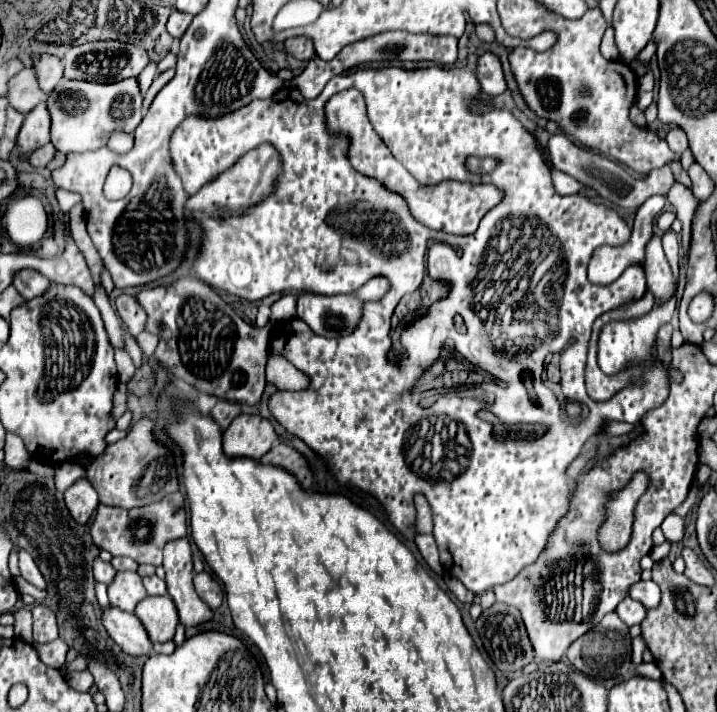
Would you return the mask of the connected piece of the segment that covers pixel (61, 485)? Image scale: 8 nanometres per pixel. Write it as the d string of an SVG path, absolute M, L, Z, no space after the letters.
M59 465L55 467L55 487L57 491L65 493L67 487L71 487L75 481L87 479L87 473L79 465Z

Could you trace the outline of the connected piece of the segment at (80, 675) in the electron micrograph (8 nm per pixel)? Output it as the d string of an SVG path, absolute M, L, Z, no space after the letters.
M88 670L71 672L66 676L66 681L75 691L89 691L93 685L93 676Z

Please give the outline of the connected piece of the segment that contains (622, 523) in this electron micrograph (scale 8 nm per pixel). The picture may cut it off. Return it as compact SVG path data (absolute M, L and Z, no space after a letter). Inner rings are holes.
M637 473L637 477L633 477L633 481L621 493L617 493L613 501L607 505L607 521L599 529L599 541L603 549L617 551L629 543L633 505L645 491L645 485L647 485L645 473Z

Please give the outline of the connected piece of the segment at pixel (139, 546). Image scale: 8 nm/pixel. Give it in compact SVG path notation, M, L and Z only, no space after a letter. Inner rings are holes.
M173 493L153 505L135 507L135 509L99 505L95 519L91 523L91 535L99 549L107 549L115 557L125 555L125 557L135 559L139 565L151 563L157 567L163 561L165 543L187 535L185 497L183 493Z

